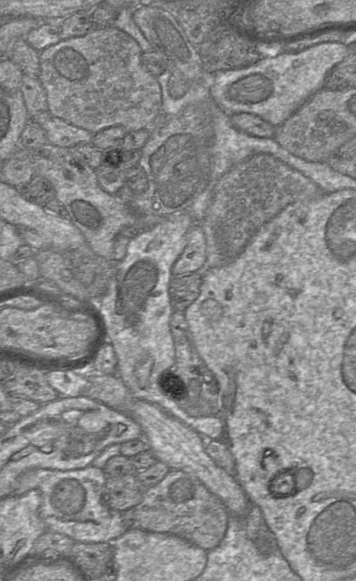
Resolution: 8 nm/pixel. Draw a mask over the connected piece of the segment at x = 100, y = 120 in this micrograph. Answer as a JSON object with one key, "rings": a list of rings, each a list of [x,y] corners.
{"rings":[[[116,27],[93,29],[83,36],[61,40],[39,53],[38,80],[46,91],[48,112],[76,127],[93,134],[113,126],[135,131],[151,127],[162,111],[161,86],[156,76],[144,69],[141,47],[134,38]]]}

